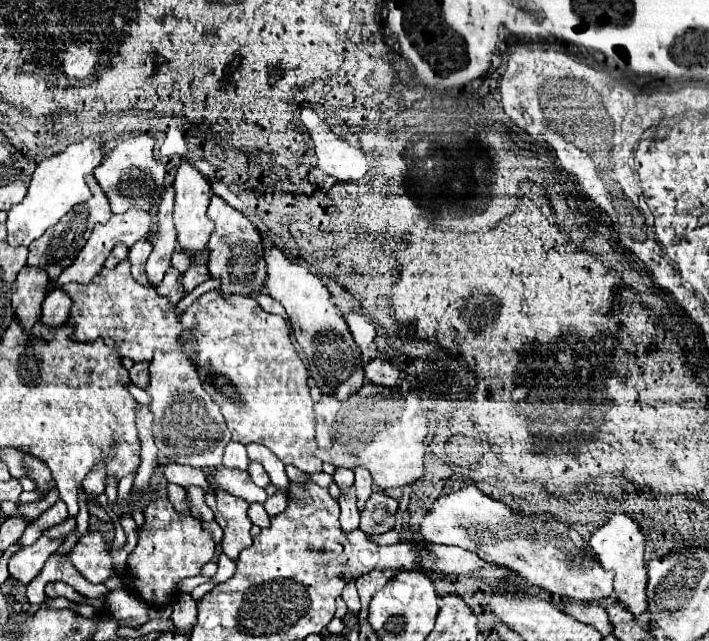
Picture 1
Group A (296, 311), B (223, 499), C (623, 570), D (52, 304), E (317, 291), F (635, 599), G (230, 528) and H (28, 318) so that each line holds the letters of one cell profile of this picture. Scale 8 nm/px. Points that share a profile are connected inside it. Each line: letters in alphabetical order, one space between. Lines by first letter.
A E
B G
C F
D
H

